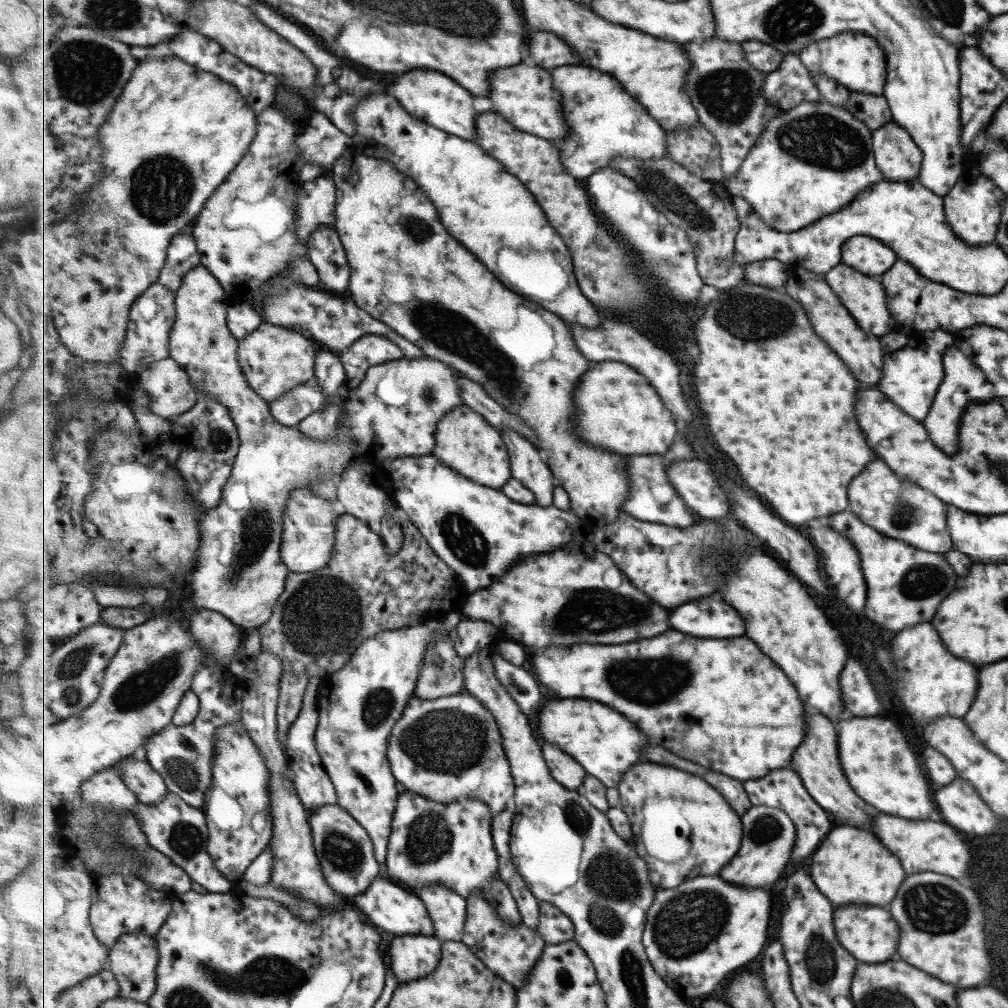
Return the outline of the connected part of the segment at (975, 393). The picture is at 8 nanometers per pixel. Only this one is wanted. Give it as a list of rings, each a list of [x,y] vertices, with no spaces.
[[[951,346],[947,347],[942,354],[943,378],[936,388],[931,406],[927,414],[920,420],[928,439],[935,448],[947,455],[956,454],[957,430],[960,424],[963,409],[967,404],[994,401],[994,388],[985,378],[981,369],[977,368],[960,350]]]

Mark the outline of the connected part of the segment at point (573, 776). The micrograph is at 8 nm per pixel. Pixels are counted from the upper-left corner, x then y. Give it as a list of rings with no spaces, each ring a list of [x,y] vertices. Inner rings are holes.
[[[545,741],[542,744],[545,746],[544,757],[549,762],[549,768],[557,782],[568,787],[569,790],[581,791],[589,775],[585,767],[564,750],[559,750],[557,746],[547,744]]]

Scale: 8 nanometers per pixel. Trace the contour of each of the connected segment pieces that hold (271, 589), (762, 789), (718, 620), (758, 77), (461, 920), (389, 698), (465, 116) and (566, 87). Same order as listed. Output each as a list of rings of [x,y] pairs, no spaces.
[[[201,264],[196,266],[193,270],[190,270],[184,276],[184,282],[181,288],[176,291],[176,321],[170,332],[170,356],[184,366],[184,369],[190,374],[192,384],[197,392],[205,391],[206,393],[211,393],[214,397],[217,397],[217,400],[219,400],[221,404],[227,405],[227,408],[230,408],[238,428],[238,433],[240,434],[240,453],[236,458],[232,476],[229,478],[223,490],[222,499],[219,501],[217,508],[207,509],[207,514],[201,518],[199,530],[201,531],[202,539],[200,542],[200,552],[198,554],[199,560],[192,570],[189,586],[193,588],[193,602],[199,606],[199,609],[209,609],[224,614],[231,622],[234,622],[246,632],[249,629],[264,625],[272,617],[274,606],[277,604],[277,601],[280,600],[280,596],[285,592],[288,574],[291,570],[283,562],[281,545],[284,531],[283,520],[285,518],[285,510],[287,510],[286,504],[292,492],[295,489],[310,489],[311,486],[315,486],[315,484],[321,482],[321,480],[338,483],[341,478],[343,478],[345,472],[347,472],[347,468],[351,468],[351,466],[355,466],[355,464],[376,463],[383,458],[392,458],[394,461],[397,460],[397,458],[405,458],[405,456],[427,456],[427,454],[433,452],[435,445],[437,445],[436,430],[438,429],[441,418],[444,418],[446,414],[449,414],[452,410],[458,408],[458,406],[463,405],[465,399],[462,397],[464,394],[460,387],[460,378],[462,378],[463,375],[462,372],[446,362],[441,362],[433,357],[392,360],[377,366],[372,366],[368,370],[365,380],[357,387],[357,390],[345,392],[348,416],[346,416],[346,420],[338,421],[338,428],[336,428],[336,436],[334,436],[334,438],[330,438],[330,440],[311,438],[308,434],[303,434],[298,427],[285,426],[277,422],[277,419],[273,416],[272,410],[270,409],[269,403],[250,387],[240,362],[238,361],[239,340],[228,327],[228,308],[232,300],[233,299],[225,292],[224,286],[217,280],[216,275],[206,266]]]
[[[782,768],[772,770],[771,773],[764,777],[753,779],[750,781],[744,781],[744,787],[747,794],[754,806],[759,804],[767,804],[775,808],[780,808],[787,812],[787,814],[793,819],[795,826],[797,827],[797,840],[794,846],[792,857],[787,870],[792,871],[791,868],[795,868],[793,864],[799,864],[805,856],[809,856],[815,846],[825,838],[825,834],[829,832],[831,828],[831,822],[827,818],[825,811],[807,794],[805,787],[802,785],[801,776],[793,768]]]
[[[697,598],[673,610],[671,626],[699,638],[745,636],[745,622],[739,612],[733,606],[713,598]]]
[[[713,38],[703,41],[703,44],[687,44],[684,48],[691,61],[684,89],[692,97],[700,122],[721,143],[725,180],[732,179],[756,141],[768,128],[769,121],[781,116],[782,110],[771,106],[764,95],[767,74],[757,70],[748,61],[741,43]]]
[[[444,884],[420,885],[415,894],[424,900],[442,942],[462,942],[468,920],[468,899]]]
[[[436,619],[415,624],[413,627],[378,632],[352,654],[352,659],[348,661],[347,666],[330,673],[321,689],[320,725],[317,728],[316,747],[324,763],[324,769],[328,771],[336,786],[338,804],[345,807],[345,810],[348,810],[368,830],[374,842],[376,859],[381,864],[387,864],[388,844],[402,789],[389,764],[387,754],[389,737],[397,721],[403,716],[409,701],[416,694],[417,681],[428,646],[440,639],[445,631],[439,619]]]
[[[411,70],[399,76],[390,89],[400,100],[400,104],[414,117],[449,134],[476,142],[475,116],[479,113],[473,106],[473,94],[465,90],[461,84],[457,84],[453,78],[435,70]]]
[[[561,66],[553,70],[553,78],[561,92],[568,127],[572,128],[564,139],[555,141],[569,174],[586,180],[597,169],[611,166],[617,155],[640,159],[669,156],[668,131],[645,108],[641,108],[641,103],[631,98],[613,76],[595,68]]]

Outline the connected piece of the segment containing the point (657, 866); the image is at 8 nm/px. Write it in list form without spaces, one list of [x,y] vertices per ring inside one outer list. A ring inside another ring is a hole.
[[[644,760],[632,764],[616,788],[619,800],[614,808],[622,808],[631,818],[633,842],[648,862],[652,885],[657,892],[675,888],[698,876],[719,875],[743,844],[742,816],[704,778]]]

